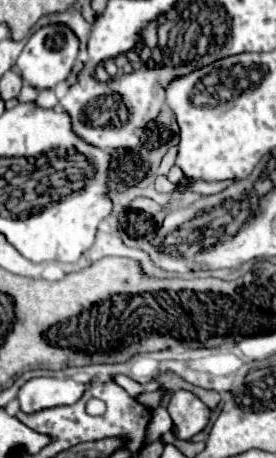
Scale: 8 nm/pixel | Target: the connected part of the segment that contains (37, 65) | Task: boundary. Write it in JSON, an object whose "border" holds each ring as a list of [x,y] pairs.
{"border":[[[48,24],[38,28],[26,42],[22,54],[18,56],[16,68],[20,72],[20,76],[36,86],[38,90],[42,88],[54,88],[58,82],[66,80],[74,62],[78,56],[78,38],[76,34],[66,26],[66,24]]]}

